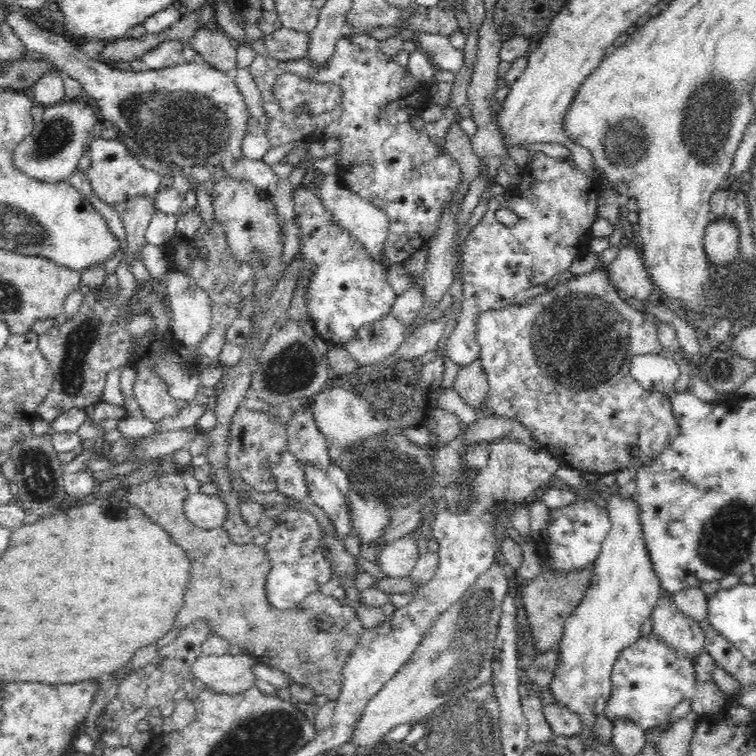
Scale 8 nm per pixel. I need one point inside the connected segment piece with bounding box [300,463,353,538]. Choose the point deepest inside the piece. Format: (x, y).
(325, 493)

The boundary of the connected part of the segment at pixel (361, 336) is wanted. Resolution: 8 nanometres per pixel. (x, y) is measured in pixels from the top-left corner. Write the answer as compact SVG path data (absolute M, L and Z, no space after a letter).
M388 314L375 323L358 329L357 335L340 347L346 349L358 363L358 368L368 368L386 361L401 348L409 336L407 327Z

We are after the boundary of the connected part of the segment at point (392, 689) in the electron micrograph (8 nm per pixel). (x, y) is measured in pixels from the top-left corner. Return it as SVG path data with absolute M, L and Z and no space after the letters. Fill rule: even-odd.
M500 558L478 580L466 590L466 594L452 604L446 612L443 612L434 626L429 628L422 639L420 646L414 651L414 654L407 660L402 668L394 674L380 692L366 704L362 710L362 716L356 722L354 736L349 743L360 747L375 746L382 742L382 738L393 730L396 726L410 723L411 726L423 724L430 720L435 710L442 708L445 702L458 700L462 694L470 692L484 684L492 682L493 668L492 655L494 654L494 645L496 635L498 634L501 604L503 603L506 593L508 593L508 574L504 571L505 562Z

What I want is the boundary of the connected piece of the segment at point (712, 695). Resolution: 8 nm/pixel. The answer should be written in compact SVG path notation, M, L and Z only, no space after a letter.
M653 634L622 650L613 666L611 683L612 694L605 711L607 718L612 722L636 722L644 731L664 725L671 710L684 700L691 701L691 709L698 715L712 715L726 706L727 694L714 680L696 683L694 660L680 656Z

